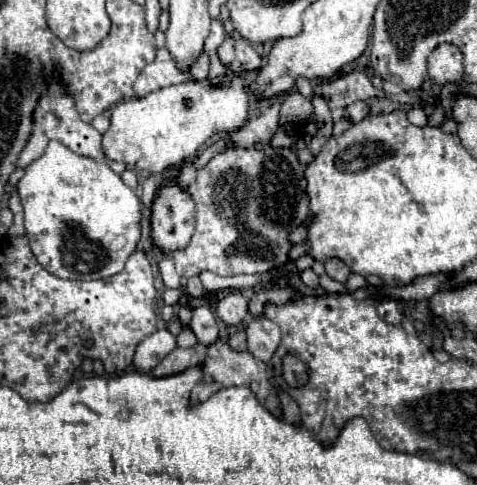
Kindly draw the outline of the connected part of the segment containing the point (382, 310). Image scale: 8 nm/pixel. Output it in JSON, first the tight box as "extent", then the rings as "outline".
{"extent":[378,299,402,325],"outline":[[[384,299],[378,303],[378,315],[386,321],[386,323],[394,323],[398,325],[402,321],[402,309],[398,307],[396,301],[390,301],[390,299]]]}

